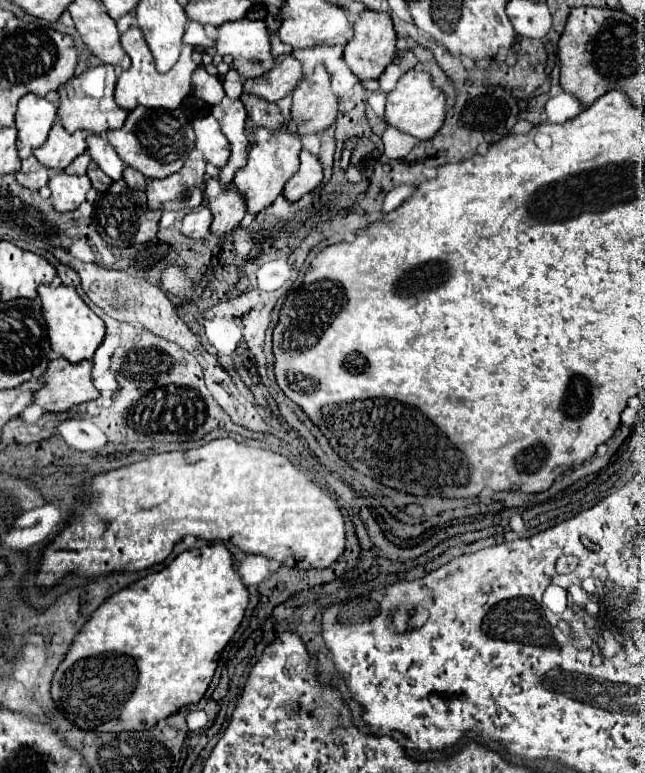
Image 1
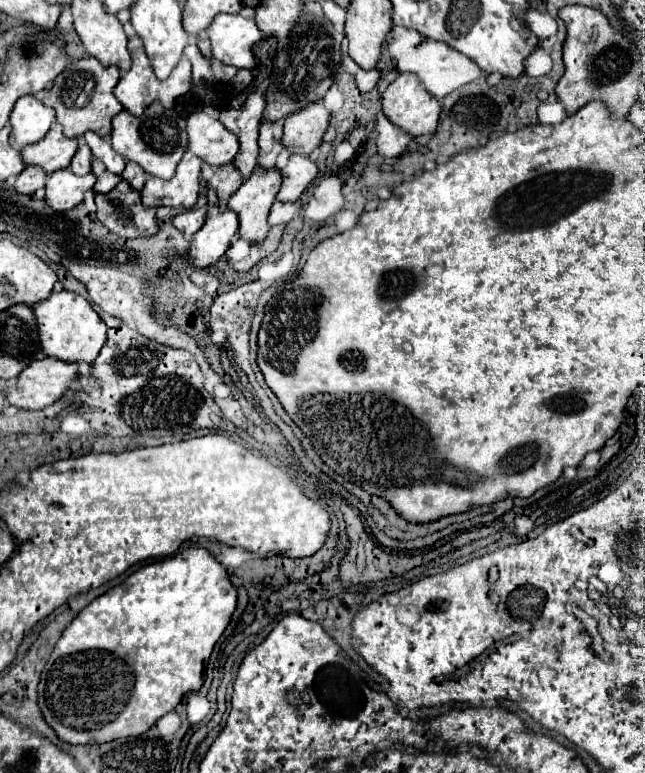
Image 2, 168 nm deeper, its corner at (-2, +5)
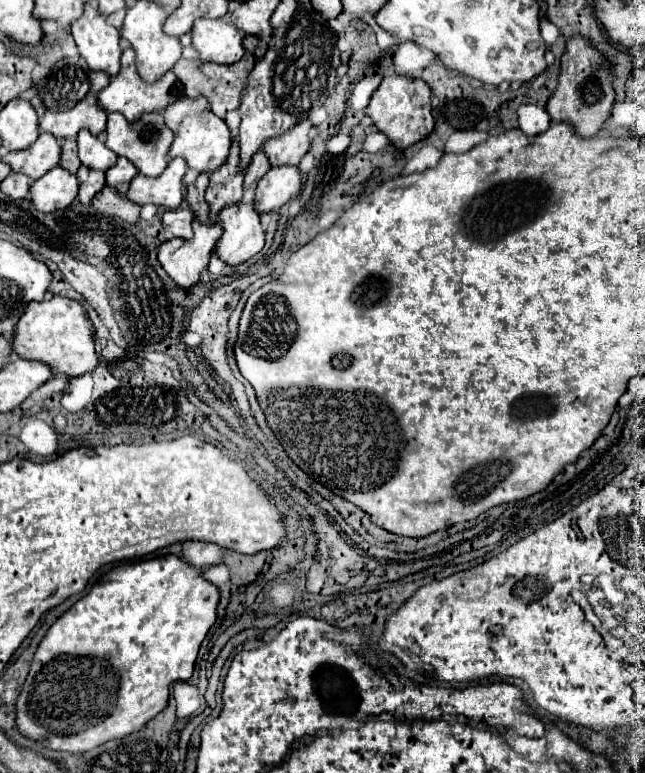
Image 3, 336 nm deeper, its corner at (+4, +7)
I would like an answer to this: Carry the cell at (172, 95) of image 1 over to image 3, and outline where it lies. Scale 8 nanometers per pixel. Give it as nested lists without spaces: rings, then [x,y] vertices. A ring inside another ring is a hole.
[[[126,48],[124,54],[122,54],[122,68],[120,68],[118,76],[110,78],[110,84],[100,90],[100,94],[98,94],[98,104],[100,104],[108,114],[120,112],[122,116],[126,116],[126,120],[138,122],[142,114],[154,112],[156,108],[166,108],[166,106],[168,106],[168,102],[170,102],[168,90],[170,90],[170,86],[172,86],[174,82],[176,82],[174,72],[164,74],[164,78],[160,78],[160,80],[154,82],[154,84],[148,84],[148,82],[140,80],[138,72],[136,72],[136,64],[134,64],[134,50],[132,50],[132,48]]]

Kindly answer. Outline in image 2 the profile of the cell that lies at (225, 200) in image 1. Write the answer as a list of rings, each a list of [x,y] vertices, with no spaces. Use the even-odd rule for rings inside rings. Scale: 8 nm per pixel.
[[[208,190],[208,216],[190,244],[190,258],[196,268],[218,262],[238,232],[238,218],[232,210],[220,210],[214,190]]]

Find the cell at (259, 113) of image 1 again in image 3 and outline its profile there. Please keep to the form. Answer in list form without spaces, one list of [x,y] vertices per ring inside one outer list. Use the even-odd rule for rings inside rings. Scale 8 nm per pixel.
[[[258,150],[246,170],[246,176],[244,176],[244,190],[256,190],[256,184],[258,180],[270,170],[270,162],[266,160],[264,152]]]

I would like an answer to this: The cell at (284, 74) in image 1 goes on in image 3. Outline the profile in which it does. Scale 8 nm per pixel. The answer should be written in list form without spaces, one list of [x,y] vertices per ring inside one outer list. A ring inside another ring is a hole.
[[[232,142],[230,156],[228,160],[218,168],[218,174],[212,174],[210,186],[206,190],[206,202],[210,204],[210,220],[216,222],[218,212],[230,204],[238,204],[242,200],[242,182],[244,182],[244,172],[238,172],[240,156],[238,156],[238,142]]]

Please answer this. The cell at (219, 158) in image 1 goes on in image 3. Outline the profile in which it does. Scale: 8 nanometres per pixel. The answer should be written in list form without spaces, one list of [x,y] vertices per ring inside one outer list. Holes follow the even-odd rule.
[[[196,96],[196,98],[180,98],[172,104],[166,106],[164,110],[164,120],[166,126],[174,132],[174,142],[170,146],[170,158],[182,156],[188,164],[188,168],[196,172],[214,172],[218,170],[230,150],[230,130],[222,118],[218,118],[214,112],[210,112],[210,104],[206,96]]]

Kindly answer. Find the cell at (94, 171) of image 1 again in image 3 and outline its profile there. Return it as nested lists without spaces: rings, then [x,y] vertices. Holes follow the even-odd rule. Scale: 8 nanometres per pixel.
[[[80,166],[80,170],[76,172],[76,178],[78,178],[78,182],[80,182],[78,200],[80,200],[82,204],[90,204],[90,200],[106,186],[104,172],[90,170],[90,168],[86,168],[86,166]]]

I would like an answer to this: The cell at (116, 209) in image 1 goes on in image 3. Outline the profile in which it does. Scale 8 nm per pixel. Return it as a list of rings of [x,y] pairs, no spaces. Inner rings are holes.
[[[106,186],[102,188],[102,192],[98,192],[98,196],[94,196],[92,206],[100,212],[100,214],[110,214],[110,216],[118,216],[130,224],[138,222],[140,216],[140,206],[130,202],[126,196],[118,194],[114,188]]]

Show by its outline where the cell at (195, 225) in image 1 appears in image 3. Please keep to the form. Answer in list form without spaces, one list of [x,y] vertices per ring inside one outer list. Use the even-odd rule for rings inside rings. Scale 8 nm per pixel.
[[[190,208],[166,210],[164,218],[162,218],[162,226],[170,236],[190,240],[190,236],[192,236],[192,212],[190,212]]]

